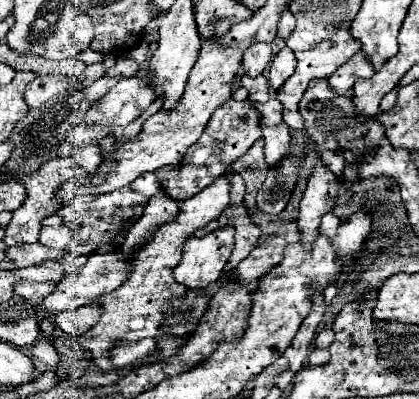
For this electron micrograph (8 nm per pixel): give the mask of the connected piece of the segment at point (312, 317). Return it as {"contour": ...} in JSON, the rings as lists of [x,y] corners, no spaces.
{"contour":[[[312,292],[310,294],[310,300],[312,300],[310,314],[300,324],[300,330],[294,336],[292,344],[284,350],[284,356],[290,360],[290,370],[280,376],[282,382],[292,382],[294,372],[298,372],[304,366],[306,356],[308,356],[308,350],[312,346],[314,332],[316,332],[316,328],[318,328],[318,324],[322,320],[322,314],[324,314],[324,294],[322,292]]]}

